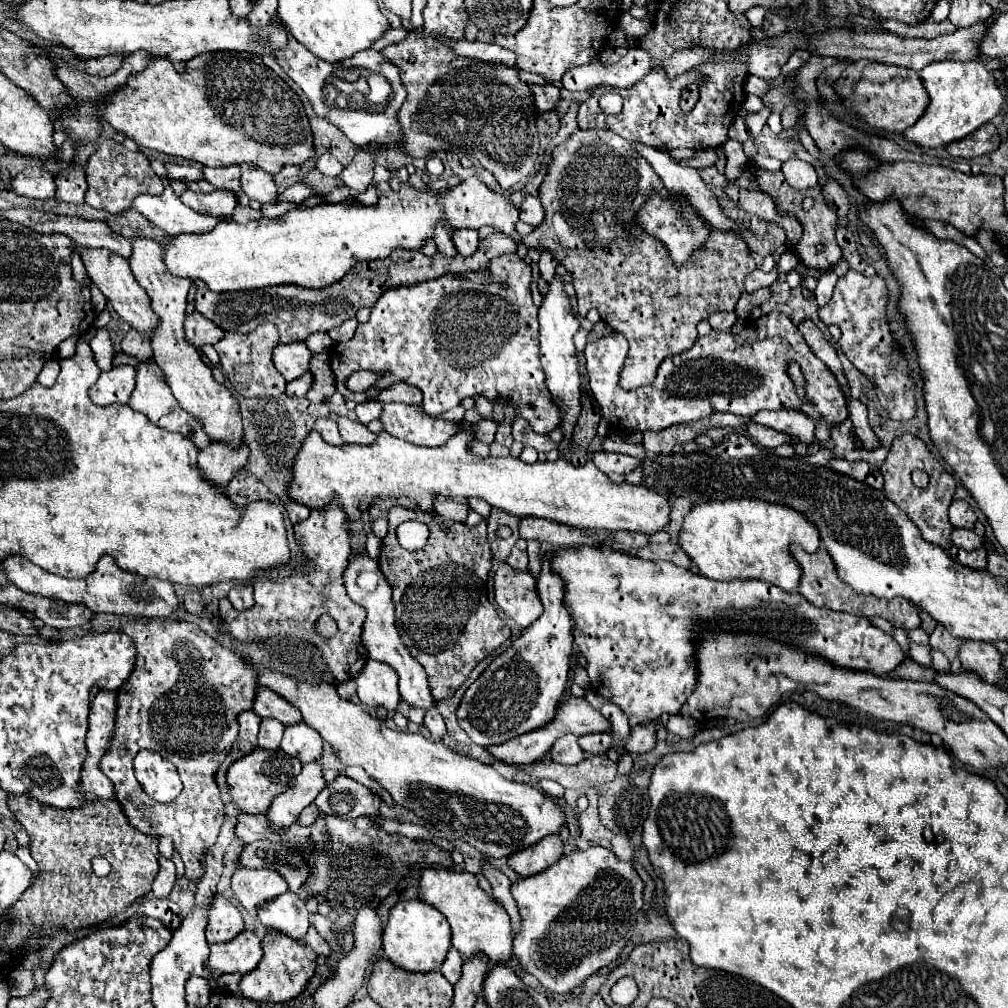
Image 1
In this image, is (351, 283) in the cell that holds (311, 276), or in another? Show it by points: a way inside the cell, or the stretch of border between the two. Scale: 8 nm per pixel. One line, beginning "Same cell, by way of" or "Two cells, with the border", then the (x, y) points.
Two cells, with the border (258, 289), (279, 285), (298, 285), (316, 290), (324, 289), (341, 281), (349, 272), (349, 269), (352, 269), (358, 262), (386, 259), (395, 250)

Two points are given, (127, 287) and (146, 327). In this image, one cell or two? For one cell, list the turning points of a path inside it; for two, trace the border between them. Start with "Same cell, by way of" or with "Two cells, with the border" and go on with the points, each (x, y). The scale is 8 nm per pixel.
Same cell, by way of (143, 305)

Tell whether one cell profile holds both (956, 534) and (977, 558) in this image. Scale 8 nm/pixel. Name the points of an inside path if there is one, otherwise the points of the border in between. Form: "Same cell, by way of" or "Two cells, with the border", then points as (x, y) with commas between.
Two cells, with the border (953, 547), (960, 547), (961, 549), (972, 551), (973, 549), (980, 549), (983, 545)

